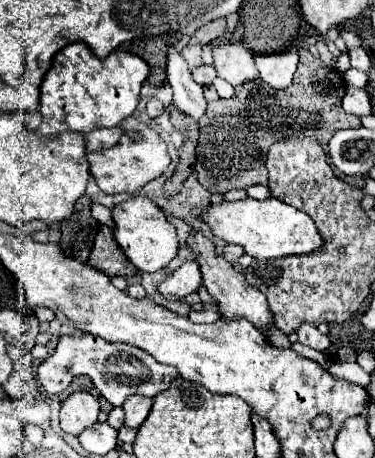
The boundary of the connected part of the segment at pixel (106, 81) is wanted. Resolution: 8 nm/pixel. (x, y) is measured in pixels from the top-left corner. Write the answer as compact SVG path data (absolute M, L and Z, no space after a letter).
M74 42L54 56L40 84L42 124L34 132L40 136L62 134L66 130L88 134L98 128L118 126L134 112L146 76L148 64L132 52L114 50L108 58L100 60L84 42Z

